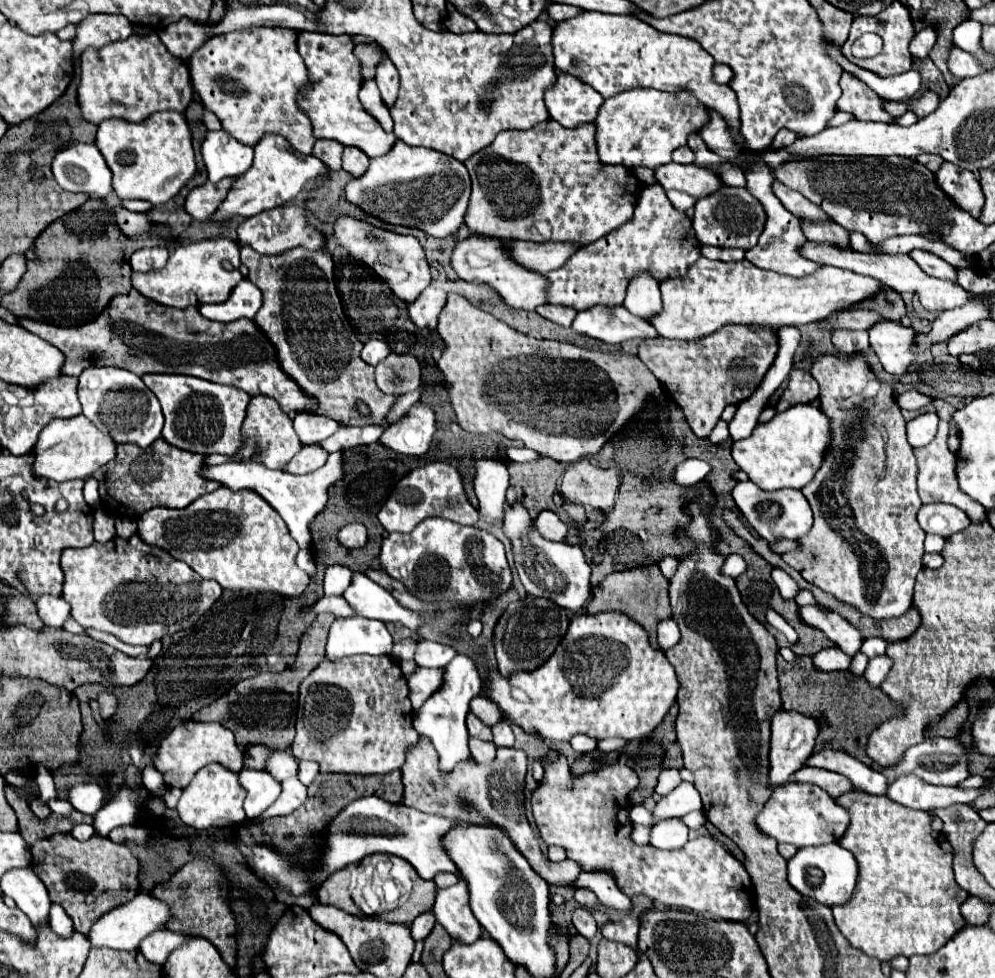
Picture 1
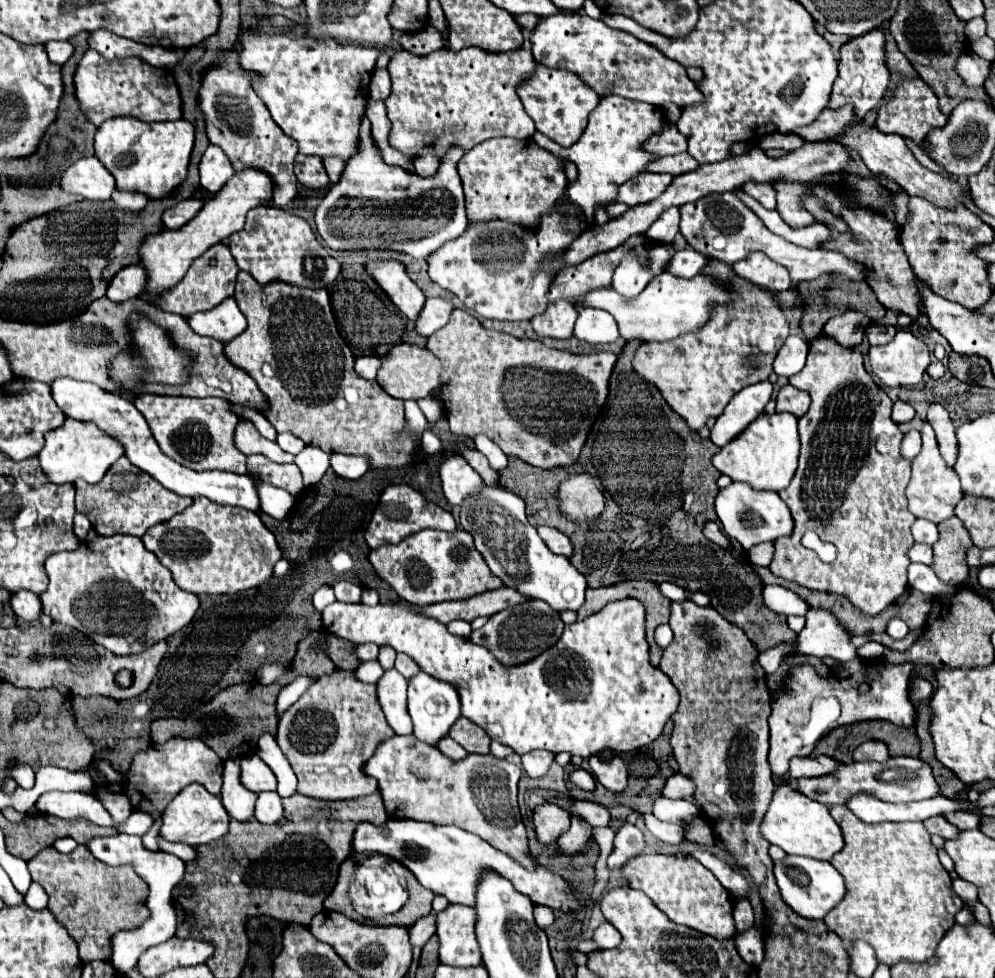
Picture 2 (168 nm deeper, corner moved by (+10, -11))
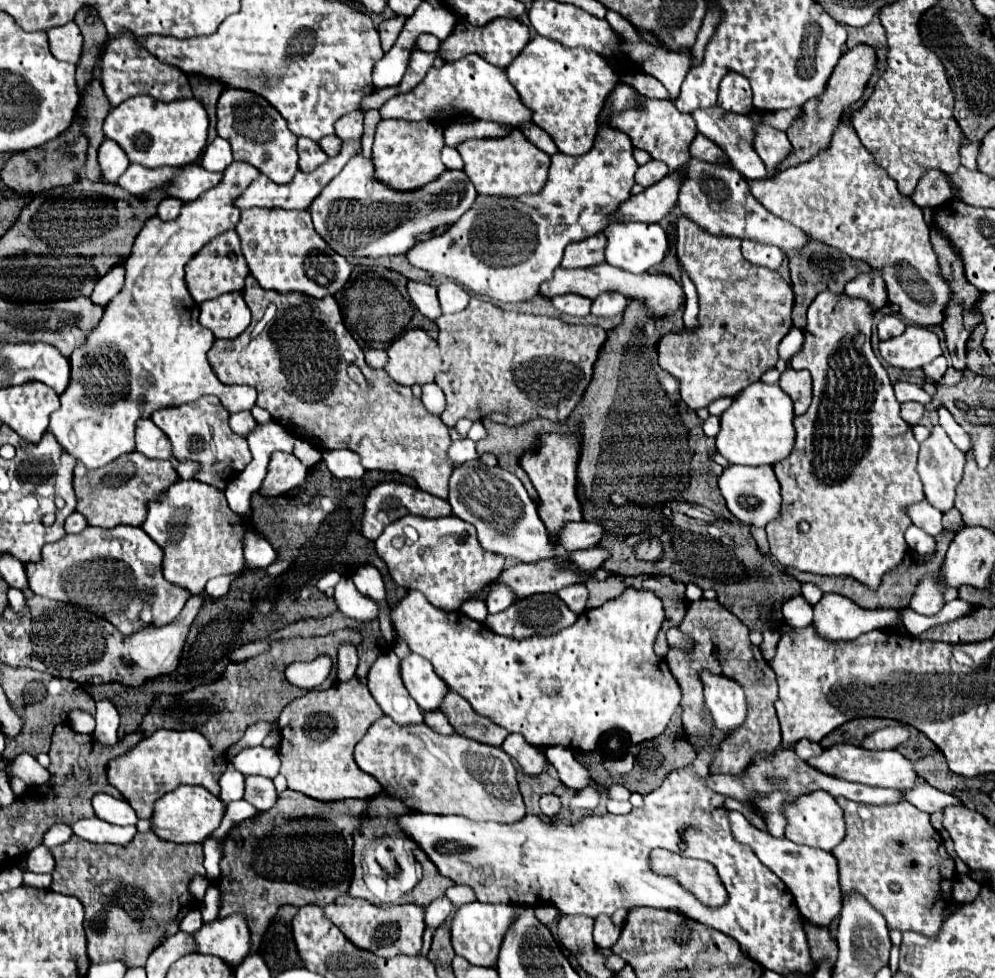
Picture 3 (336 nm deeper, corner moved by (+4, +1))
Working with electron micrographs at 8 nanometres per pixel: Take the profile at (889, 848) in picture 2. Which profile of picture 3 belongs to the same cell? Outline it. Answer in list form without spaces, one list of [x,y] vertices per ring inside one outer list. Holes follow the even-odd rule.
[[[839,796],[837,802],[845,816],[845,838],[833,848],[831,854],[839,862],[843,894],[849,894],[849,890],[859,890],[885,916],[889,930],[915,930],[925,936],[935,936],[943,924],[943,910],[953,902],[951,886],[955,880],[955,864],[945,852],[939,832],[931,826],[929,814],[909,806],[905,800],[897,804],[873,806],[851,802]]]

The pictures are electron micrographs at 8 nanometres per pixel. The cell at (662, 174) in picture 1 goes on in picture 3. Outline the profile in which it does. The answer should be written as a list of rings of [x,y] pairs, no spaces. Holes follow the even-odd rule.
[[[649,160],[647,164],[639,166],[637,174],[635,174],[635,182],[641,184],[643,188],[657,184],[661,178],[665,178],[669,174],[669,168],[665,166],[665,162],[659,160]]]

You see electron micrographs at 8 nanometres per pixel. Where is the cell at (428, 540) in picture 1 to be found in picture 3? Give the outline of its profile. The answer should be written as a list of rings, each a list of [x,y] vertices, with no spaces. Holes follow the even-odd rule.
[[[403,516],[399,522],[391,522],[383,534],[375,540],[377,556],[387,564],[387,570],[395,584],[417,590],[439,610],[459,610],[461,604],[473,598],[475,592],[489,586],[499,578],[505,566],[501,554],[493,554],[481,548],[475,528],[457,516],[423,518]],[[407,530],[415,530],[417,536],[407,536]]]

